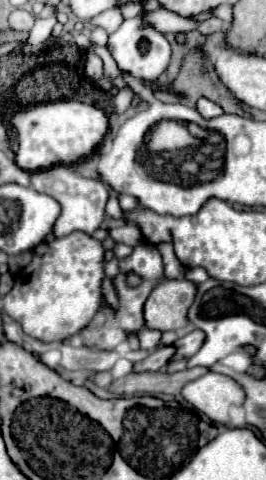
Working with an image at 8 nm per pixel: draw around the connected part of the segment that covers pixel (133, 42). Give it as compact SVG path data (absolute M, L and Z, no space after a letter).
M139 17L125 19L123 25L115 33L109 35L107 49L111 51L111 55L113 55L119 71L131 73L133 77L137 77L141 81L159 81L161 75L167 71L169 61L171 61L169 41L161 33L157 33L155 29L151 29L151 27L141 29L139 27Z

